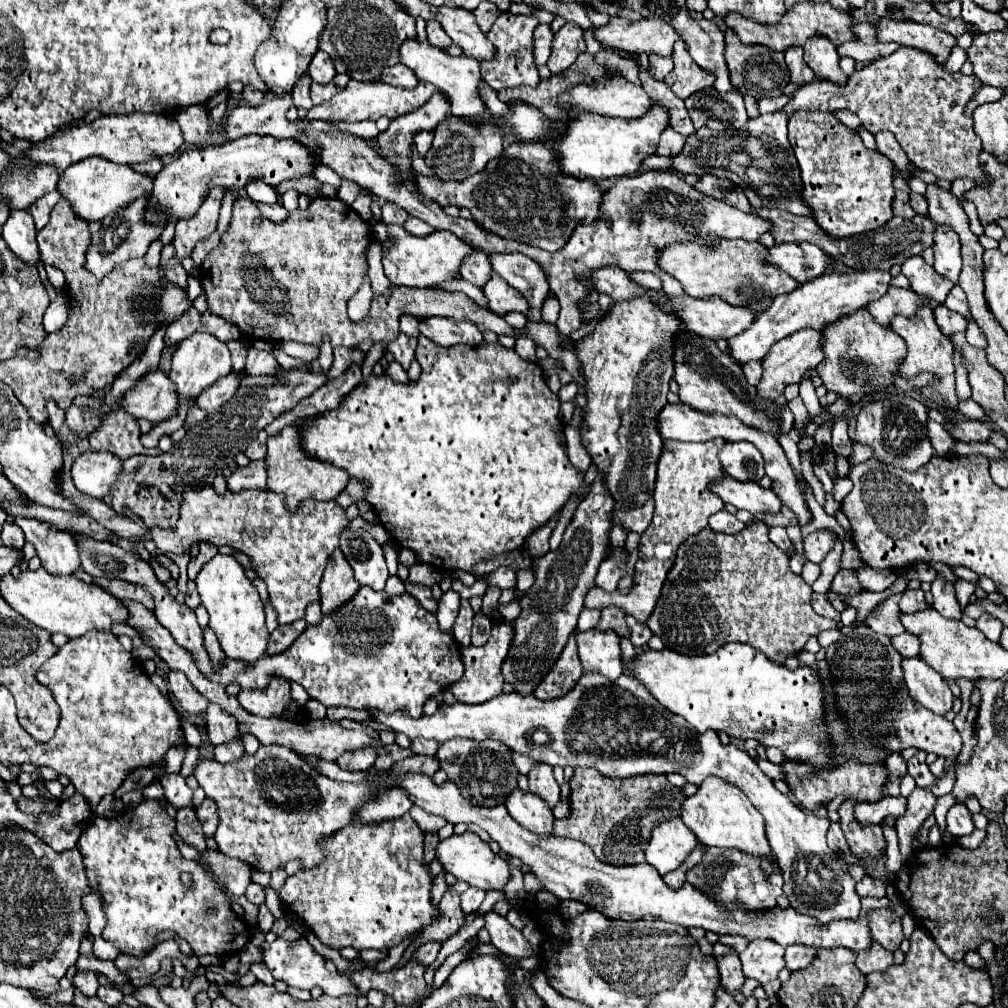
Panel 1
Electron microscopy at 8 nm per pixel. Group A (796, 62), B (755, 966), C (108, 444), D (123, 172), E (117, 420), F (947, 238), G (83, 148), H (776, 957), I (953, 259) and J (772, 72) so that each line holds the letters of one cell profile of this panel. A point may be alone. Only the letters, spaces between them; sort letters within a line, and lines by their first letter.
A
B H
C E
D
F I
G
J

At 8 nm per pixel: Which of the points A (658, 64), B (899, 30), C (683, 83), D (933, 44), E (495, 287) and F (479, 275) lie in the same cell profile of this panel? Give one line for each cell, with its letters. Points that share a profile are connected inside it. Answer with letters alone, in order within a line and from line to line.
A
B D
C
E
F

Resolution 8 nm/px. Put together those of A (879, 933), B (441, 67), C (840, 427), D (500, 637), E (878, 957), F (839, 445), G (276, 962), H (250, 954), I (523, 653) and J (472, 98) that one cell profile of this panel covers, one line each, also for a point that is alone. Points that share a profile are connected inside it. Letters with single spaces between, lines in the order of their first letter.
A
B J
C F
D
E
G
H
I

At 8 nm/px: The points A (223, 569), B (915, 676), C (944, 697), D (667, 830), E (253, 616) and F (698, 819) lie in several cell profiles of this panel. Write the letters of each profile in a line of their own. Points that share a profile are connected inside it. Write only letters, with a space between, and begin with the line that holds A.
A E
B C
D
F

